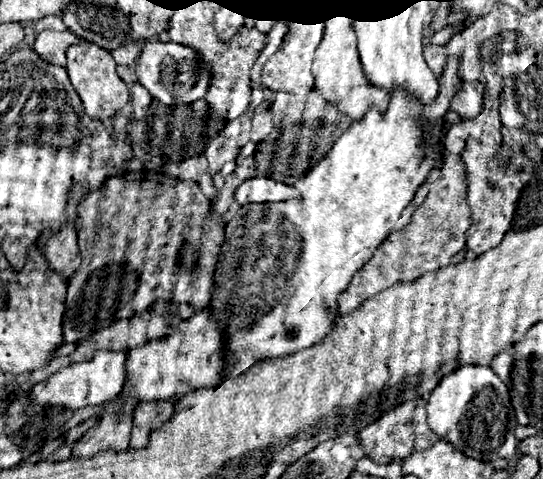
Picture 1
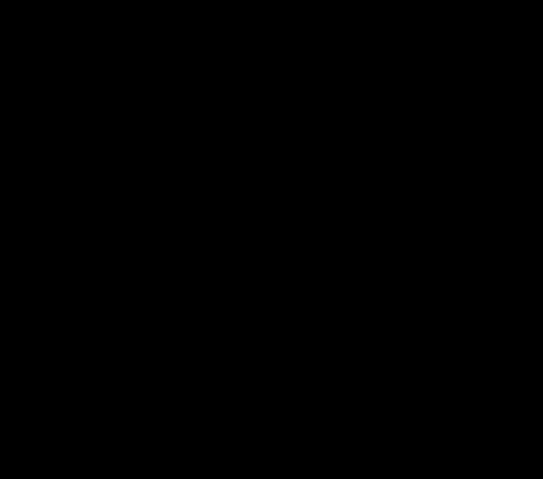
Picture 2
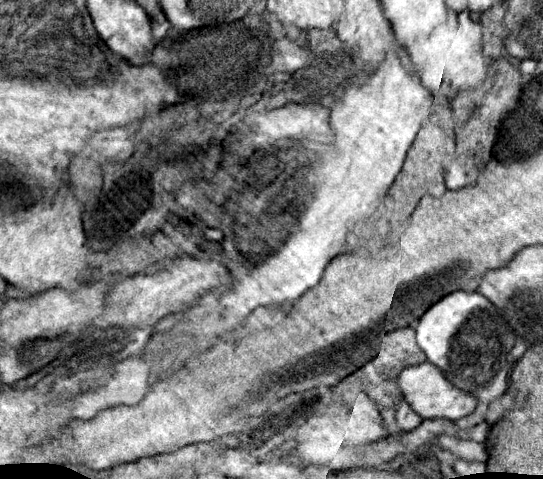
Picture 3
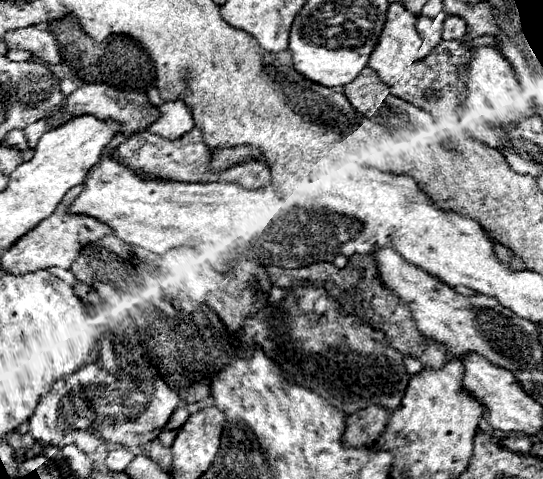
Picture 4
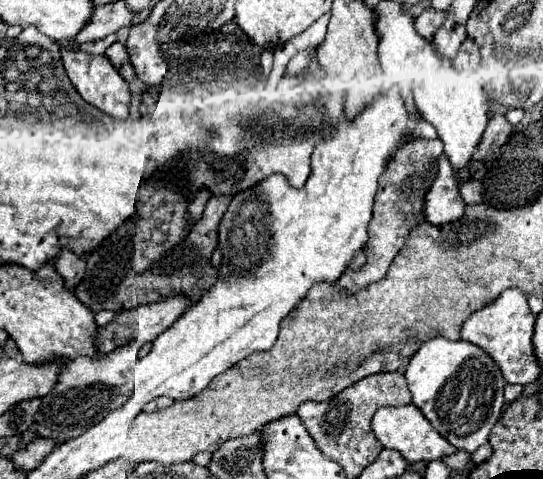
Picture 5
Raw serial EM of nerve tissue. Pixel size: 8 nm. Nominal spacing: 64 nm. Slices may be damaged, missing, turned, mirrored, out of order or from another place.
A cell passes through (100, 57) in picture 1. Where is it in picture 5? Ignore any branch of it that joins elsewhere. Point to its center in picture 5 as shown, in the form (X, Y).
(94, 76)

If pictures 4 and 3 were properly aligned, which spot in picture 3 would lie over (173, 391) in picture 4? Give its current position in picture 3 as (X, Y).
(183, 30)

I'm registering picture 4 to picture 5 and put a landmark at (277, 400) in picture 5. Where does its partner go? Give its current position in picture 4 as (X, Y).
(462, 144)

